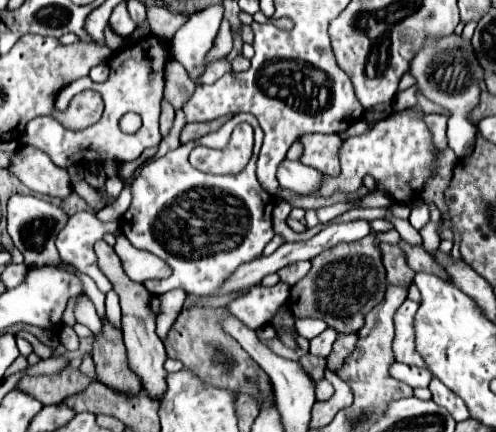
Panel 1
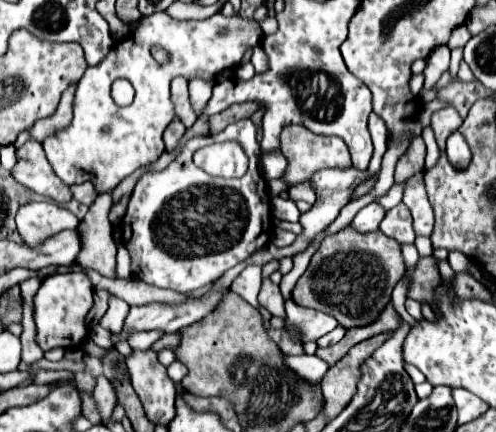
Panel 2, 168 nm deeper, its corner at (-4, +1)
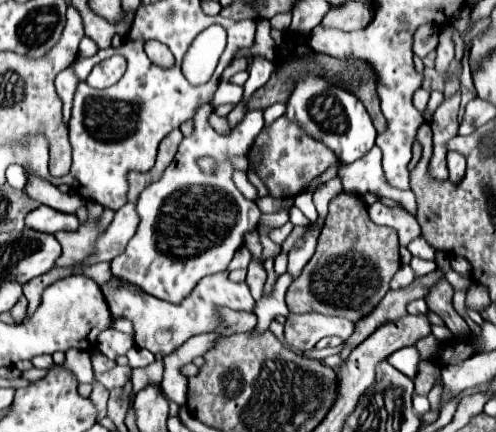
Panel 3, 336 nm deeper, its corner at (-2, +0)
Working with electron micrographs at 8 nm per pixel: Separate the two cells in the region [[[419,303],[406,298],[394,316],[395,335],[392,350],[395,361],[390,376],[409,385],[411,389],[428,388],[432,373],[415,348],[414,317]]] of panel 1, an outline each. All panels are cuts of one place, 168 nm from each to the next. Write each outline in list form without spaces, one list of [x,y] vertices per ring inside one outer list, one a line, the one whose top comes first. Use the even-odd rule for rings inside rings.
[[[406,298],[397,310],[394,316],[395,335],[392,350],[395,361],[428,369],[415,348],[414,317],[419,306],[419,303]]]
[[[399,361],[393,362],[389,368],[390,376],[409,385],[411,389],[428,388],[432,373],[428,369],[421,369]]]

